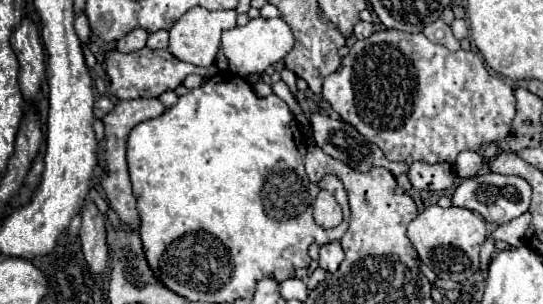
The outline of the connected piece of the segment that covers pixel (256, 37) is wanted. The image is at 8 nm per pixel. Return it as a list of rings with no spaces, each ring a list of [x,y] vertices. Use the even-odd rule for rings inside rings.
[[[263,17],[251,19],[245,27],[223,31],[221,36],[223,53],[229,61],[229,71],[239,77],[263,73],[269,65],[281,61],[293,49],[293,43],[295,41],[291,29],[283,19],[263,19]]]

